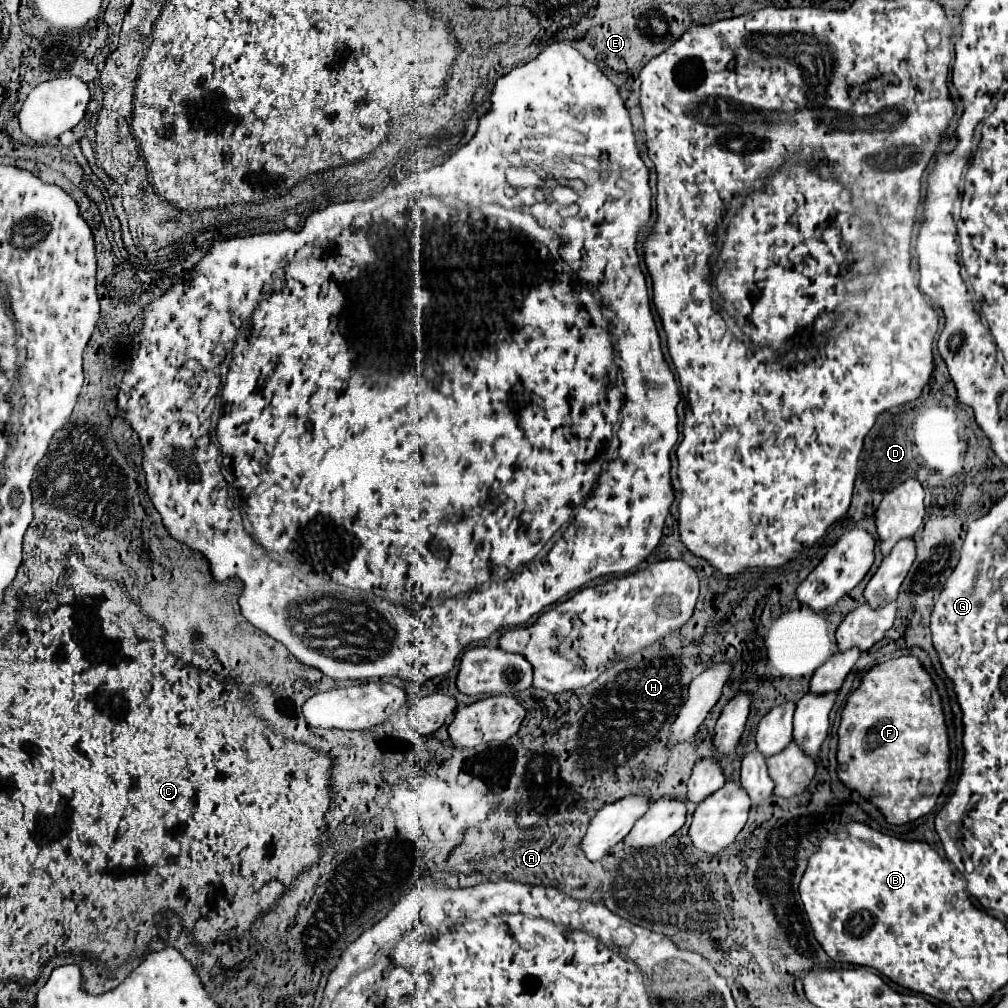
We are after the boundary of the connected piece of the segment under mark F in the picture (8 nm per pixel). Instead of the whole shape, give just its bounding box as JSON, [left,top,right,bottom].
[838,655,948,825]

